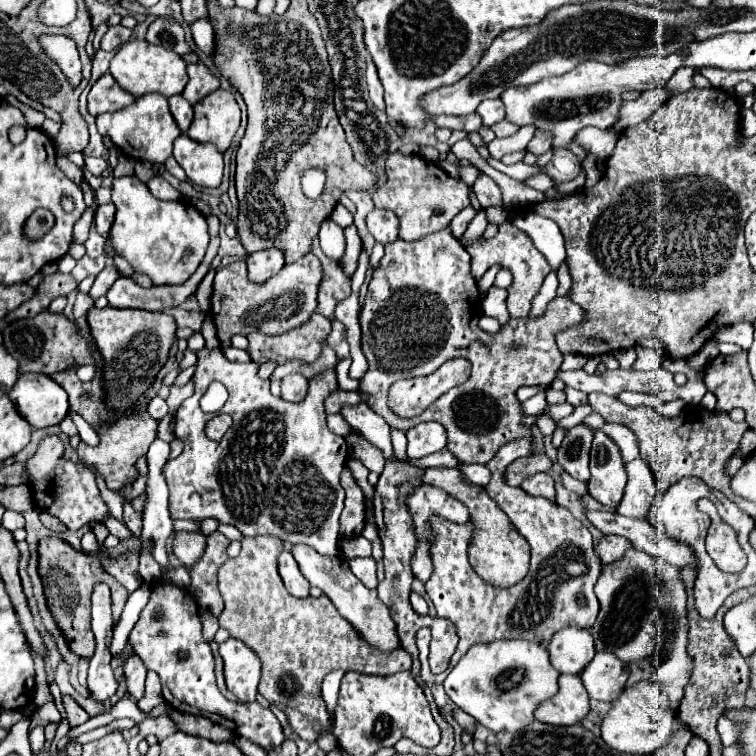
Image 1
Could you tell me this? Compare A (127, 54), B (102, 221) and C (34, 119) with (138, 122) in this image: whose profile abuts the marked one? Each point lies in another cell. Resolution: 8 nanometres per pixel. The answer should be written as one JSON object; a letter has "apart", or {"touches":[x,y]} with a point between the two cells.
{"A":{"touches":[152,92]},"B":"apart","C":"apart"}

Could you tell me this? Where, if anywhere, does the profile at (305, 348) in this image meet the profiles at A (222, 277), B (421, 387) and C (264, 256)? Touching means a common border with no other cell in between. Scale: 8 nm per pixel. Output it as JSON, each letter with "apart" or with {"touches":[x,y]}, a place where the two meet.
{"A":{"touches":[284,331]},"B":"apart","C":"apart"}

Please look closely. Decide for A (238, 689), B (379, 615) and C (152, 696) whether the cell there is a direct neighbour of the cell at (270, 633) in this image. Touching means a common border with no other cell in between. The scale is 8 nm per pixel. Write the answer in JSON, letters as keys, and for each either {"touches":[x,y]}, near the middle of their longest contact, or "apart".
{"A":{"touches":[257,657]},"B":{"touches":[355,628]},"C":"apart"}

